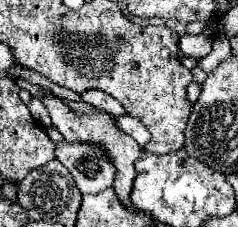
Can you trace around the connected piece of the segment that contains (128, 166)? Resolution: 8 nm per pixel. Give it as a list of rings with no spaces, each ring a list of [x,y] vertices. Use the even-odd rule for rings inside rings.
[[[44,97],[42,103],[46,105],[46,109],[50,111],[50,117],[52,117],[52,123],[54,127],[64,135],[64,139],[68,143],[90,143],[90,145],[98,145],[104,149],[104,153],[112,159],[112,165],[116,167],[116,179],[114,179],[114,191],[118,195],[118,199],[122,201],[122,205],[126,209],[132,209],[132,203],[130,203],[130,191],[132,191],[132,183],[136,179],[136,169],[134,169],[134,163],[136,159],[140,159],[142,155],[142,149],[140,145],[126,133],[122,133],[114,121],[110,119],[108,113],[96,113],[96,115],[84,115],[84,113],[76,113],[72,111],[70,107],[66,107],[62,103],[62,99],[58,97]]]

